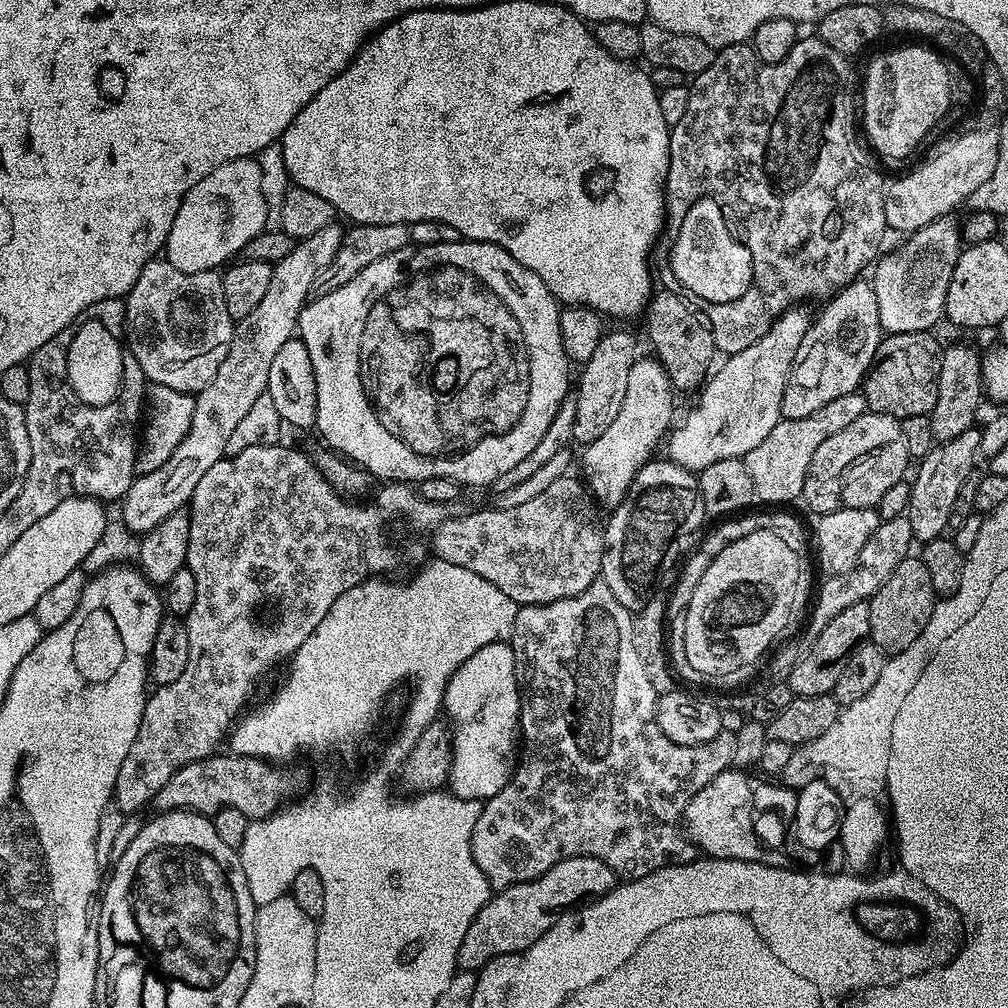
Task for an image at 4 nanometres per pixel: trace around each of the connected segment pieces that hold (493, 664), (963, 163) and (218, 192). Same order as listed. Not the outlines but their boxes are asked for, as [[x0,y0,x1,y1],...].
[[443,643,521,801],[884,126,999,234],[162,159,268,274]]

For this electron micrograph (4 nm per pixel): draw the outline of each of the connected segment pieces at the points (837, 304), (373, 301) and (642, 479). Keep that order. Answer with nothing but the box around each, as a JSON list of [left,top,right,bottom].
[[780,279,882,420],[298,238,570,486],[600,458,706,614]]

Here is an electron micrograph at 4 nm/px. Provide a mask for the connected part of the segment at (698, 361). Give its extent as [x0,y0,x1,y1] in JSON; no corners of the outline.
[647,290,718,393]

